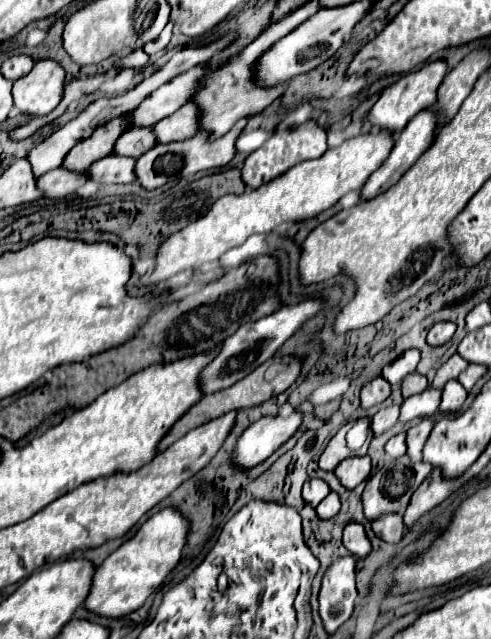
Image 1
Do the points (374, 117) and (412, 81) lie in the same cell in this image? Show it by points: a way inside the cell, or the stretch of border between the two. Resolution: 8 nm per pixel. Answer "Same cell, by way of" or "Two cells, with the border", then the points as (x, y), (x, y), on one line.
Same cell, by way of (396, 118)

